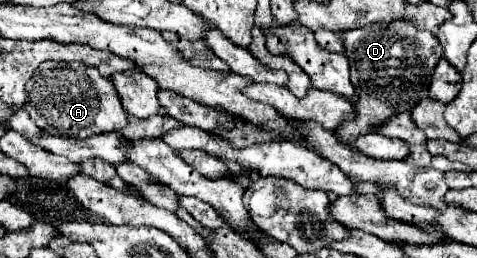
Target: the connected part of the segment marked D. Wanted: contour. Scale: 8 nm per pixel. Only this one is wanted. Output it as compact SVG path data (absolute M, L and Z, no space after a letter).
M394 18L394 22L388 22L386 26L364 26L350 30L340 34L340 38L344 42L344 56L350 62L350 80L358 100L352 102L356 120L344 122L334 130L334 134L338 134L346 146L354 146L358 136L370 134L394 114L410 112L428 94L434 66L442 58L442 46L434 34L428 30L418 30L404 18Z

